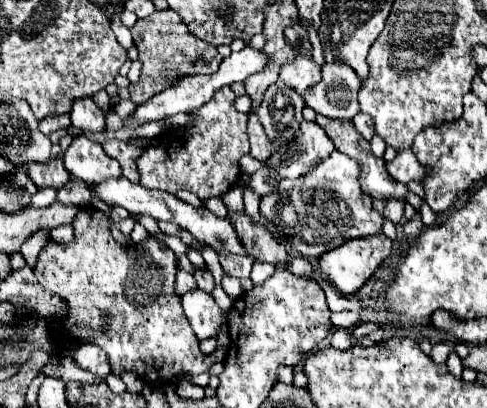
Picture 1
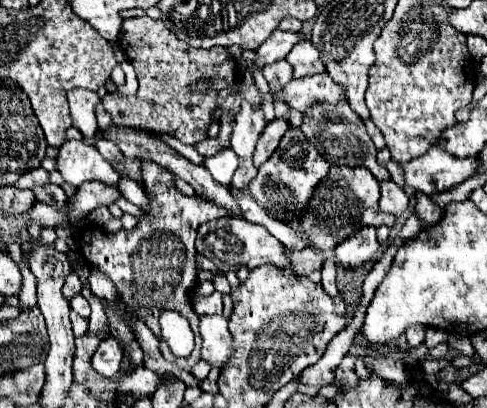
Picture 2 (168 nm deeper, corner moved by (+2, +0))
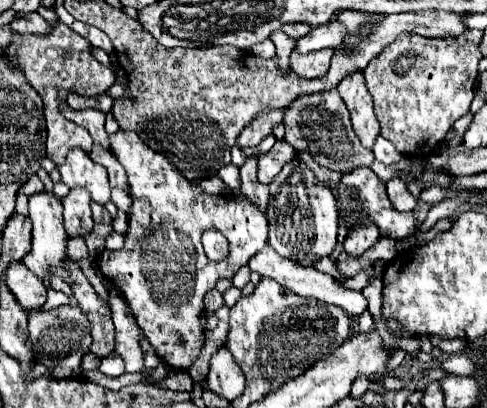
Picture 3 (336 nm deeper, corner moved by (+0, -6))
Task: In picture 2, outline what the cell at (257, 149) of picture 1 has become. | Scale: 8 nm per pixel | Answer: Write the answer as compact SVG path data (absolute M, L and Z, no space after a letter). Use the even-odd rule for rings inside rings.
M276 118L272 124L268 124L256 144L256 150L254 150L254 166L260 168L272 154L274 150L278 148L282 136L288 132L288 122L284 118Z

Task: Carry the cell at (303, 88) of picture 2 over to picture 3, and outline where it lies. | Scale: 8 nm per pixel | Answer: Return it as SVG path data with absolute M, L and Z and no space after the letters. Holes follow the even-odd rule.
M274 108L274 112L262 112L262 116L258 116L258 120L252 120L238 136L238 144L242 148L252 148L256 144L262 142L262 138L266 138L274 126L282 124L282 112L286 108Z

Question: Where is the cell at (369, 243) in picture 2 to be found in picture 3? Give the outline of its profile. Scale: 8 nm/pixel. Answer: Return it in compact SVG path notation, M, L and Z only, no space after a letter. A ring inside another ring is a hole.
M366 222L360 226L350 228L346 240L344 240L344 250L350 256L362 256L368 248L372 248L380 238L380 232L376 228L376 224Z

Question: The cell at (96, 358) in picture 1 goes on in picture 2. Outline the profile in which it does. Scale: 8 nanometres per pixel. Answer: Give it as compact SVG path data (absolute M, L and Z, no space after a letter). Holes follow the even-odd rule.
M108 336L96 350L96 354L92 356L92 366L98 370L100 376L104 378L114 378L120 370L120 362L122 362L122 350L120 344L114 336Z

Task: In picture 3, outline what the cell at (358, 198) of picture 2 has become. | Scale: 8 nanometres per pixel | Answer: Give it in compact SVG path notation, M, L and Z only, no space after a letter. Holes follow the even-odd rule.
M356 168L354 172L342 174L338 184L338 220L346 228L354 228L366 220L374 220L378 224L378 230L382 236L390 238L404 238L416 230L416 218L414 214L402 214L390 206L386 184L370 170L370 168Z

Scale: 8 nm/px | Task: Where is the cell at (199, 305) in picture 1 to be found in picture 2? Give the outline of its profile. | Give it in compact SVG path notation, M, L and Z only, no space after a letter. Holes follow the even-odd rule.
M200 316L200 334L202 334L202 360L212 368L224 368L234 354L232 334L228 330L228 320L224 316Z

